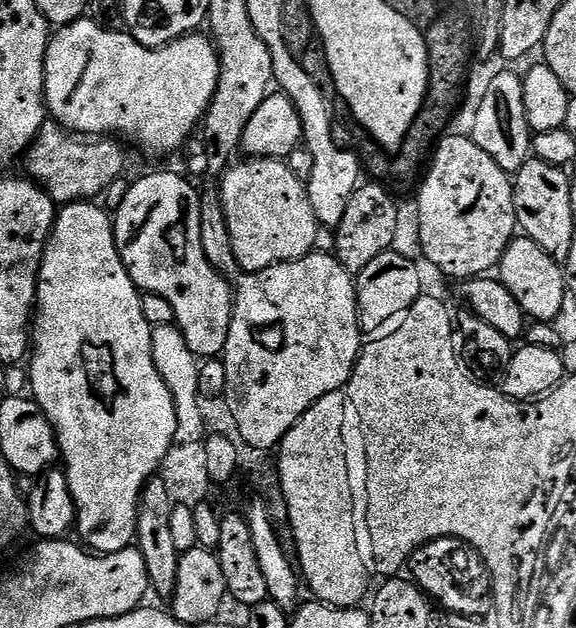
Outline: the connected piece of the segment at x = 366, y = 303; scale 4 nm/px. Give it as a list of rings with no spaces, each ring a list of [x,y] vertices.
[[[390,249],[379,253],[367,269],[356,272],[355,282],[357,284],[357,319],[361,323],[362,336],[369,339],[387,337],[390,333],[395,333],[395,328],[407,318],[407,309],[415,305],[415,301],[423,294],[421,287],[421,271],[405,255],[400,255],[397,249]]]

